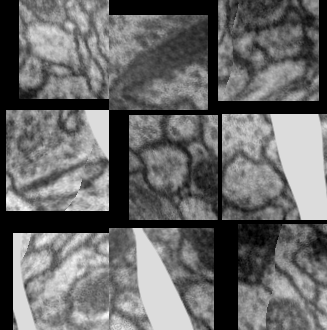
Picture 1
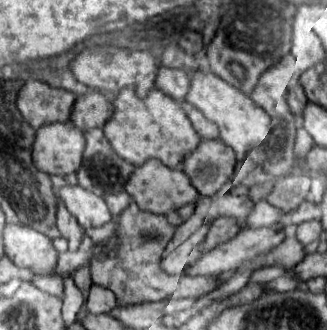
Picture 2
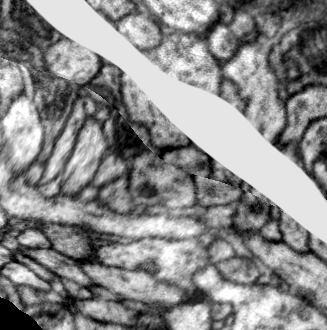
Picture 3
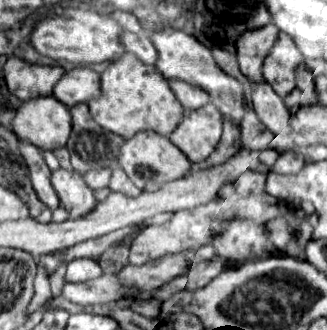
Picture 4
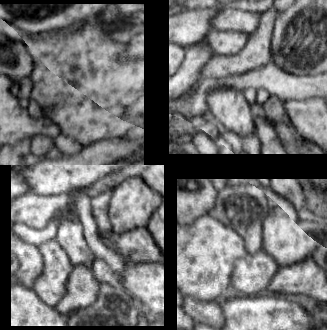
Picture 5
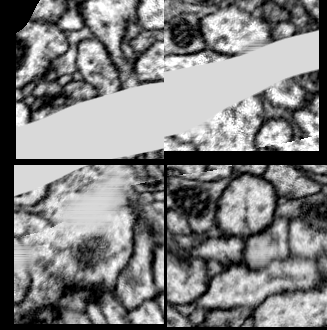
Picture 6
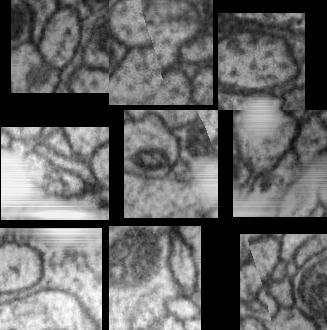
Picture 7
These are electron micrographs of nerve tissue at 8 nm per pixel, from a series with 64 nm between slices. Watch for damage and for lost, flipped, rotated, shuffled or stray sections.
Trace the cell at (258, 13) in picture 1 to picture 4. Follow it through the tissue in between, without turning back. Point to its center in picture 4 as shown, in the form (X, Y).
(180, 56)

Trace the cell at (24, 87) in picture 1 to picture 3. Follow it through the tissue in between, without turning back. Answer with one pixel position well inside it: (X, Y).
(21, 205)

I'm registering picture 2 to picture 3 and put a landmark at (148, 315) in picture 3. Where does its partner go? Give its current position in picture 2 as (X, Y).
(253, 272)

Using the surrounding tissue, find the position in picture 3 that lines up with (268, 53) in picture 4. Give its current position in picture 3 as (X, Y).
(323, 109)

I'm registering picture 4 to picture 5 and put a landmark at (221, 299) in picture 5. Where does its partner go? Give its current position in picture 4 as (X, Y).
(113, 57)

